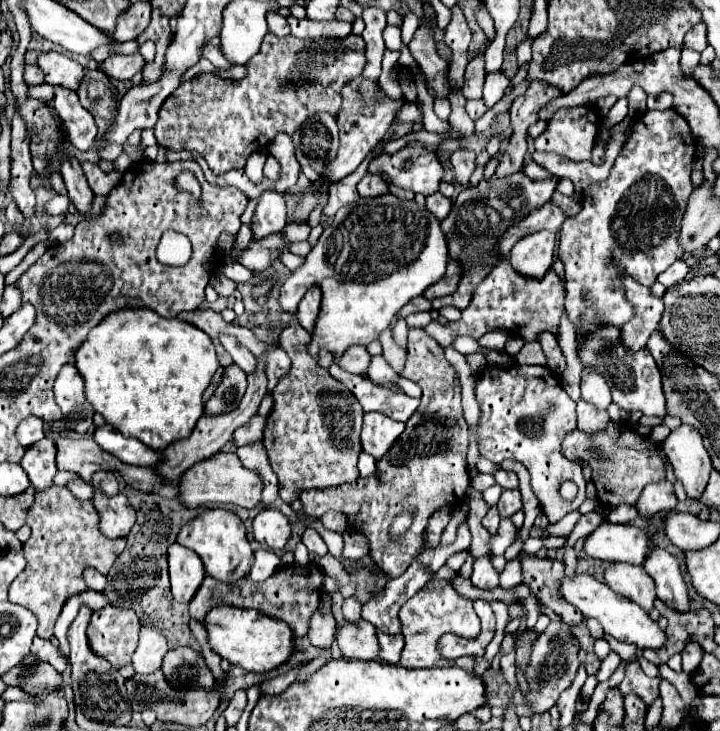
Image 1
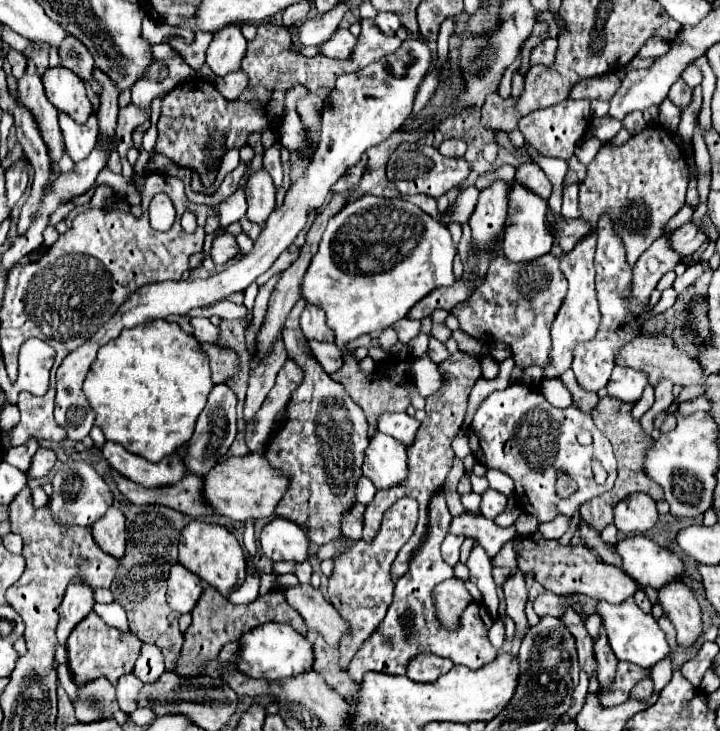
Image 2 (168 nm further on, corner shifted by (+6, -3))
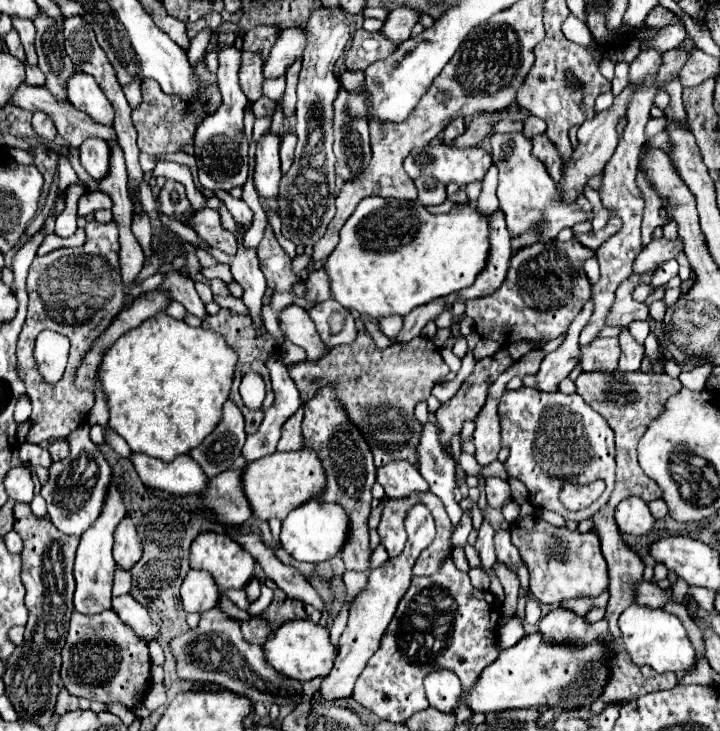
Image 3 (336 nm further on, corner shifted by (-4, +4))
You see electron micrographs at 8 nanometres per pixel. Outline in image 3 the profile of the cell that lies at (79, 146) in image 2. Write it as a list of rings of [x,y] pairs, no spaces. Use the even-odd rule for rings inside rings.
[[[88,138],[80,146],[80,160],[86,172],[92,176],[92,180],[100,182],[108,176],[110,170],[110,146],[104,144],[104,140]]]

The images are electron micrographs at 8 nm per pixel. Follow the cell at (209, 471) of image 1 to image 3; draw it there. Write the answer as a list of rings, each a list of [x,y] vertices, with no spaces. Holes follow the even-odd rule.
[[[302,448],[298,452],[274,452],[272,456],[264,456],[244,470],[244,492],[250,500],[250,506],[254,510],[254,516],[260,520],[280,518],[284,520],[294,508],[300,504],[318,498],[320,492],[324,492],[324,468],[320,464],[320,458],[314,450]]]

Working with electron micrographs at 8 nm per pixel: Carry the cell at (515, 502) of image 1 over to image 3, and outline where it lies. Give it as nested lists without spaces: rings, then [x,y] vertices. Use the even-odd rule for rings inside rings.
[[[488,478],[486,480],[486,496],[488,496],[488,504],[492,508],[502,508],[502,504],[506,500],[510,500],[508,482],[500,480],[500,478]]]

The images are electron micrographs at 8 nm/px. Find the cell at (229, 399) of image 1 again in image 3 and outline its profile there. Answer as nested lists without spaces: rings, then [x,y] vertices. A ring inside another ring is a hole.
[[[228,400],[224,404],[224,420],[204,438],[200,448],[194,448],[190,456],[200,464],[208,478],[214,478],[232,468],[244,446],[244,418],[242,412]]]

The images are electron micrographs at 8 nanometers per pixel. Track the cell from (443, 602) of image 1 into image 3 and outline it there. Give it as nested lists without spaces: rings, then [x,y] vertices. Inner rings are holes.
[[[440,670],[440,672],[432,672],[432,676],[428,676],[424,680],[426,686],[426,698],[430,702],[432,708],[446,712],[446,714],[454,714],[458,704],[460,704],[460,680],[456,680],[454,672],[448,670]]]

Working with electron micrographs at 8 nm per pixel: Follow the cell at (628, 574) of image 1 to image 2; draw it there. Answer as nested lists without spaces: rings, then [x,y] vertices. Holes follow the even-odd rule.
[[[526,535],[520,537],[516,543],[516,555],[518,555],[518,569],[524,573],[534,573],[536,581],[540,581],[548,591],[556,595],[566,593],[582,593],[596,601],[604,599],[608,603],[622,603],[638,591],[638,583],[626,575],[616,565],[598,561],[596,555],[586,545],[560,545],[558,541],[544,539],[542,535]]]

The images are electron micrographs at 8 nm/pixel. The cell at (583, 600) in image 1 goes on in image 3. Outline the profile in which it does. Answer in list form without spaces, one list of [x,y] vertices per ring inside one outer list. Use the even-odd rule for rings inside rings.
[[[630,604],[620,614],[618,626],[622,630],[624,646],[636,664],[648,664],[656,672],[690,672],[692,666],[696,666],[698,656],[690,644],[682,622],[674,614],[668,614],[666,610],[636,608],[634,604]]]

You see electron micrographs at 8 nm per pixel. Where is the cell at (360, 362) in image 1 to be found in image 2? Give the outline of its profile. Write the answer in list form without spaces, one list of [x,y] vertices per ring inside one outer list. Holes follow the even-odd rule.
[[[310,343],[310,351],[314,351],[314,357],[318,359],[318,363],[324,367],[324,371],[328,375],[332,375],[334,371],[342,369],[342,351],[338,351],[338,347],[334,347],[334,343]]]

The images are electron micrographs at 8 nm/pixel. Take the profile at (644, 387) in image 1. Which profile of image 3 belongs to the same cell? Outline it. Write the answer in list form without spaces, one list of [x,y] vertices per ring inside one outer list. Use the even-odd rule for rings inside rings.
[[[622,330],[620,336],[620,348],[622,348],[622,354],[620,354],[620,360],[618,360],[618,368],[624,372],[634,372],[636,368],[640,368],[640,362],[644,358],[644,346],[638,344],[628,330]]]

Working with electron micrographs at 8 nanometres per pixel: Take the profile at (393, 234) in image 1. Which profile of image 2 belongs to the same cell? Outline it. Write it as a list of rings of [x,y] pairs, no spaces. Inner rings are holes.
[[[366,195],[346,205],[336,213],[302,277],[301,297],[326,311],[326,323],[334,331],[336,347],[348,347],[362,335],[376,335],[382,329],[404,319],[408,311],[436,287],[448,287],[454,283],[452,261],[456,245],[452,243],[450,231],[440,221],[426,215],[422,209],[406,199],[386,199]]]

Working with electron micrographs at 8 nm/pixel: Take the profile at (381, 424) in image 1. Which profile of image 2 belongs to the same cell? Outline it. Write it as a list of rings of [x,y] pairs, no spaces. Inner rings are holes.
[[[376,431],[364,451],[362,471],[378,489],[398,485],[406,477],[406,449],[402,441]]]

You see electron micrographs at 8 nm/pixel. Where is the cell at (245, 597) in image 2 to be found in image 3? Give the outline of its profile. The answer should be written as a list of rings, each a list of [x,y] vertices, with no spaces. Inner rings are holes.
[[[226,590],[224,592],[228,600],[232,600],[240,610],[246,610],[250,604],[246,602],[246,592],[244,590]]]

